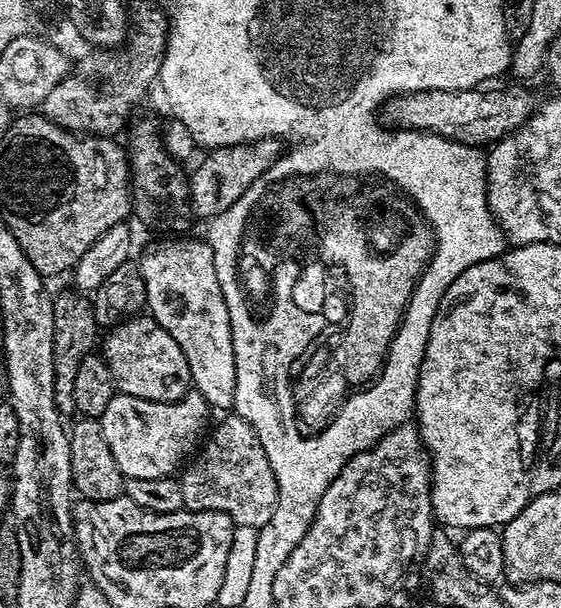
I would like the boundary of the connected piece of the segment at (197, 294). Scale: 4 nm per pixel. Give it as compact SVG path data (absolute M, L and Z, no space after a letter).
M171 236L168 242L155 242L143 254L143 259L138 259L137 265L141 276L145 280L145 292L147 293L146 309L149 311L150 317L161 324L161 328L165 328L165 332L169 332L169 336L173 336L173 340L177 340L177 344L181 344L181 352L185 352L185 360L189 364L189 372L191 373L191 385L194 393L200 394L201 397L211 405L212 411L227 412L234 407L234 388L237 384L237 367L234 364L234 346L233 332L230 330L229 308L225 304L225 296L221 296L221 284L217 284L217 268L213 268L213 249L206 240L199 242L195 238L187 238L191 236Z

